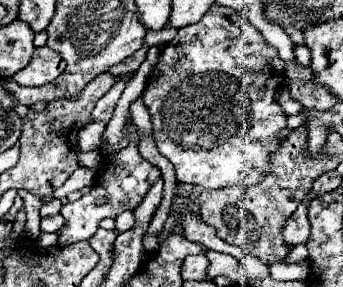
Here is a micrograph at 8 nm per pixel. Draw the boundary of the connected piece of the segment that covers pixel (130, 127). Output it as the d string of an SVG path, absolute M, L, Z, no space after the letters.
M132 121L124 127L124 133L128 137L128 145L122 147L120 151L116 151L116 153L102 155L98 177L96 177L96 183L92 185L92 191L86 193L84 197L80 197L74 203L64 203L62 205L60 213L66 219L66 225L60 231L56 231L60 247L72 245L76 241L90 239L98 231L98 223L104 217L116 217L122 211L136 209L136 205L144 199L144 195L154 185L154 181L160 179L160 175L162 175L160 169L150 165L138 151L138 129Z

